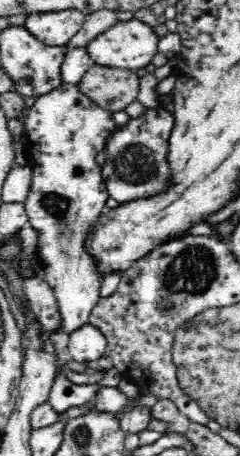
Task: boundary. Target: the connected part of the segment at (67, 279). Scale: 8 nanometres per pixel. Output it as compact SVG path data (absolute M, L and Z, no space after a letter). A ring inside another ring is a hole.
M62 83L58 89L51 93L46 93L38 97L33 102L29 102L29 112L21 117L24 125L28 155L30 156L30 166L32 168L32 184L28 198L24 201L25 212L28 216L28 225L36 230L36 256L38 256L38 266L40 266L44 281L48 282L56 302L58 302L58 312L60 312L60 326L50 332L48 336L54 348L54 383L50 385L48 399L54 411L65 414L70 407L84 405L90 399L95 398L98 388L105 386L118 386L123 378L122 374L112 367L106 370L104 378L100 383L76 384L66 377L64 371L67 363L71 361L71 355L67 351L68 340L74 331L84 327L89 323L89 315L95 308L100 297L100 287L104 275L97 269L97 259L87 250L87 239L95 230L97 221L101 213L106 211L106 201L109 199L104 178L102 177L101 165L95 160L96 155L106 148L106 140L116 131L117 124L113 119L113 113L103 109L96 102L90 100L86 94L80 91L79 85Z

